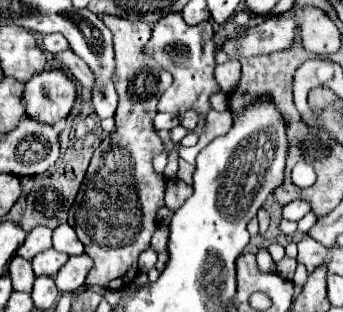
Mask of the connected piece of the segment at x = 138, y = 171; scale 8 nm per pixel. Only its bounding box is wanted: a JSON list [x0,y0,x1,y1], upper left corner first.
[68,16,172,290]

